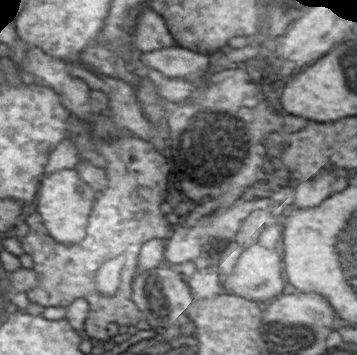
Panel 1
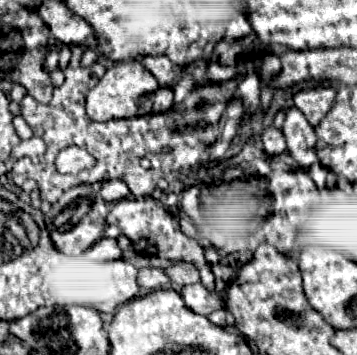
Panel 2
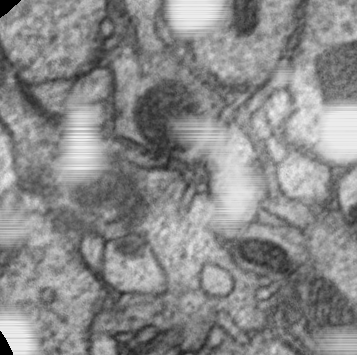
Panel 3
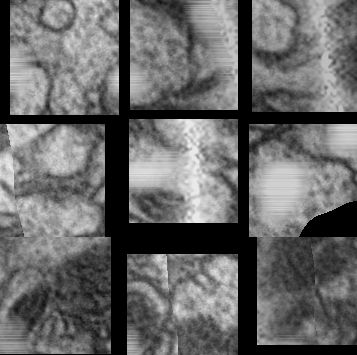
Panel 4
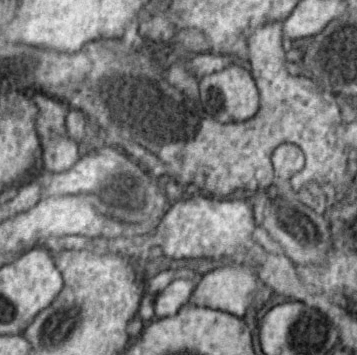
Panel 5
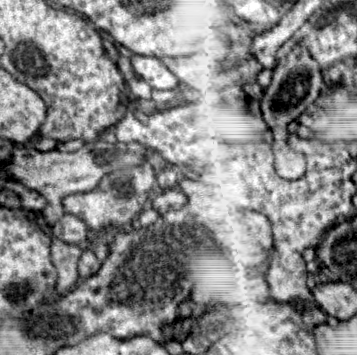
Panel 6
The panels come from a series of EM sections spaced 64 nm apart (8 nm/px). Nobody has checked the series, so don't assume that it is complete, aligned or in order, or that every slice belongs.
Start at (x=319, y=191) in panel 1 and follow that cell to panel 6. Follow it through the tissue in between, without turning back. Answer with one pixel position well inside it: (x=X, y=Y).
(x=151, y=69)

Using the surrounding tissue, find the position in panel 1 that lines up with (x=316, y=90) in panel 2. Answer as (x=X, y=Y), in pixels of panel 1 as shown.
(x=143, y=29)

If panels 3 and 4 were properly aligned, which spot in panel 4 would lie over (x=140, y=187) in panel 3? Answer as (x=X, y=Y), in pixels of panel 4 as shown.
(x=184, y=325)

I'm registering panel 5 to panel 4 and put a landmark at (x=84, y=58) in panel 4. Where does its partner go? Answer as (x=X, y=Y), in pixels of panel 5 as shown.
(x=300, y=108)

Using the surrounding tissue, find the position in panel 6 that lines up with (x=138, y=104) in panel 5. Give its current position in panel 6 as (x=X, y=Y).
(x=153, y=268)

